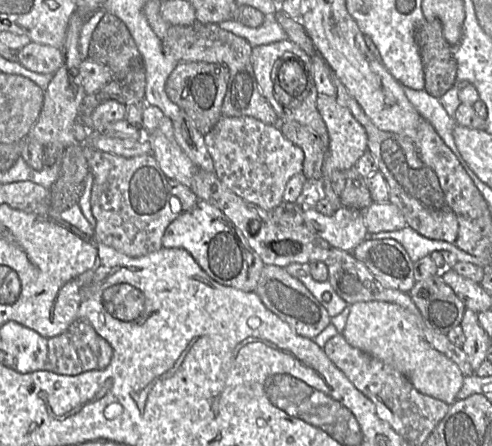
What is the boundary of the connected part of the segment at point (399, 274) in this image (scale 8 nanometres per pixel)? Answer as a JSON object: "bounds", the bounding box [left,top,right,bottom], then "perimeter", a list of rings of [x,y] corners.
{"bounds":[352,239,416,293],"perimeter":[[[366,239],[352,254],[385,286],[408,293],[416,283],[414,262],[396,240]]]}

